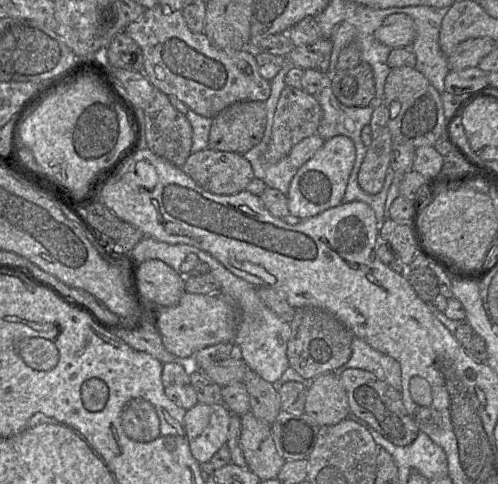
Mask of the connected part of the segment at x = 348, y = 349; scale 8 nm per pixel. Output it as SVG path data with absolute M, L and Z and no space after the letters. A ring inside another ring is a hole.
M314 306L295 308L290 322L291 334L287 343L289 366L301 377L315 377L333 372L348 362L352 353L353 333L332 313Z

